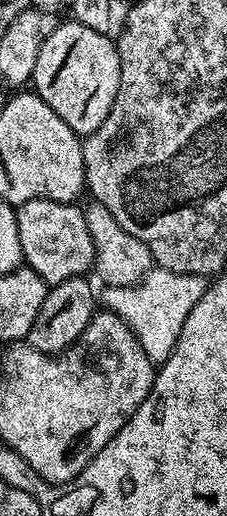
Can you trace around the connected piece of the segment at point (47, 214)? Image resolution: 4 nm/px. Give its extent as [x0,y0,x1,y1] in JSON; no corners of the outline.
[16,199,96,285]

